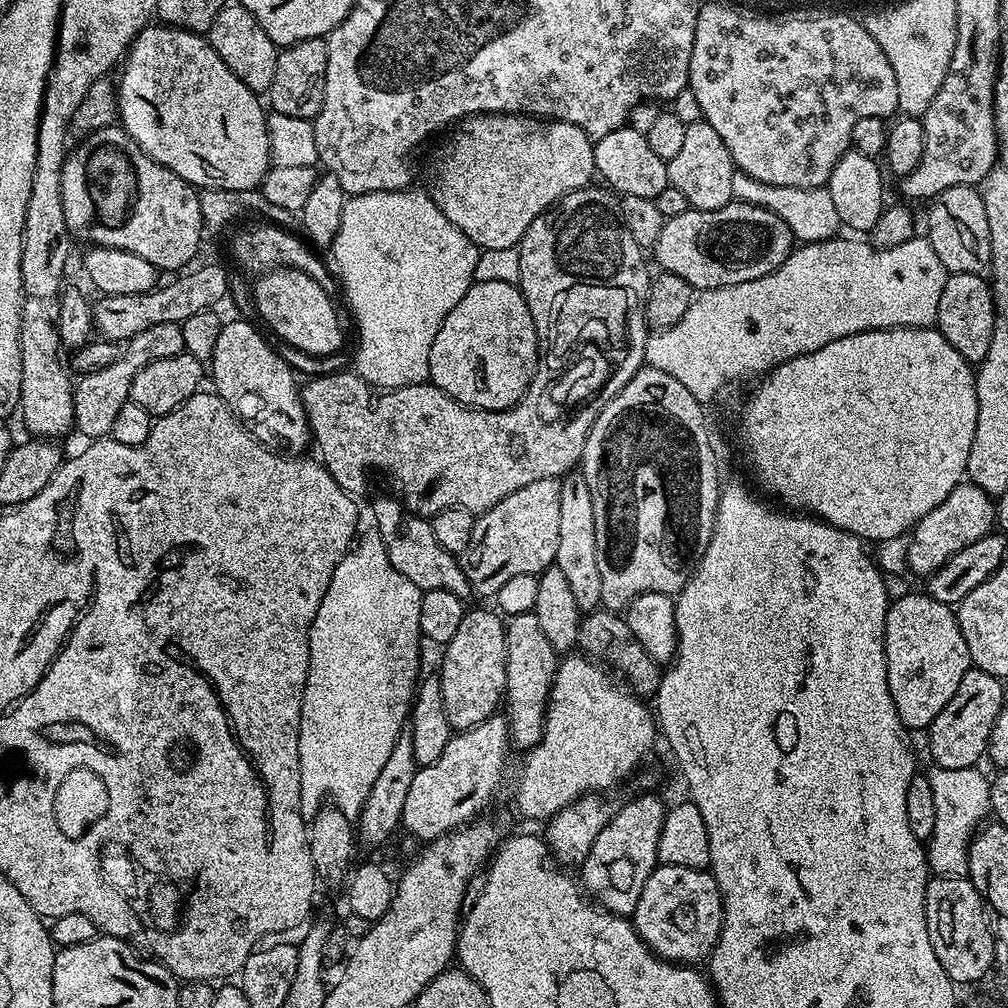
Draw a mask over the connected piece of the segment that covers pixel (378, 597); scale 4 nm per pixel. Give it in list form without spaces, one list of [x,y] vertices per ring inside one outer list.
[[[368,530],[368,533],[361,535],[355,541],[354,547],[342,558],[342,562],[336,564],[334,578],[330,578],[330,586],[326,590],[326,598],[322,598],[322,606],[318,606],[318,614],[314,614],[314,622],[308,631],[308,645],[310,646],[310,662],[308,663],[308,677],[306,678],[306,690],[302,698],[302,714],[300,715],[300,733],[298,734],[298,754],[300,755],[300,803],[305,809],[315,810],[321,807],[324,795],[332,796],[331,803],[342,810],[350,818],[359,816],[366,802],[367,795],[373,789],[382,766],[389,760],[390,750],[394,742],[398,741],[399,732],[403,730],[406,721],[409,719],[412,702],[416,695],[418,681],[421,679],[420,672],[420,613],[421,590],[398,574],[394,566],[390,566],[390,558],[386,558],[386,546],[382,538],[376,535],[375,531]]]

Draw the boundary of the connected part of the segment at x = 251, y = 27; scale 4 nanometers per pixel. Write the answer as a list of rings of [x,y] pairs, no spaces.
[[[225,2],[222,10],[218,10],[218,18],[209,26],[206,39],[212,49],[226,62],[226,66],[245,86],[257,94],[267,93],[268,87],[274,82],[274,66],[278,45],[258,26],[258,18],[246,10],[239,2]]]

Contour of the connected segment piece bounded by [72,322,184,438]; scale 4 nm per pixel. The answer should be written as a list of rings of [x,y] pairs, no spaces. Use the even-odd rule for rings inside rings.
[[[162,322],[158,326],[150,326],[142,330],[142,334],[134,334],[121,347],[120,357],[110,366],[105,366],[93,373],[81,375],[75,381],[72,390],[72,405],[74,406],[74,418],[72,423],[75,431],[81,432],[87,438],[104,438],[109,435],[114,426],[114,418],[118,410],[122,410],[124,404],[129,403],[128,395],[134,374],[142,370],[155,360],[162,358],[174,358],[184,352],[182,342],[182,330],[179,324],[174,322]]]

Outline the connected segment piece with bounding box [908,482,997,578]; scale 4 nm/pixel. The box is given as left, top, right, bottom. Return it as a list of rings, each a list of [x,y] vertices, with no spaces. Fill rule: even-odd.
[[[962,482],[946,494],[943,502],[938,502],[930,514],[918,521],[908,540],[908,572],[927,578],[938,571],[958,550],[966,550],[970,542],[987,536],[997,523],[996,505],[993,497],[971,482]]]

